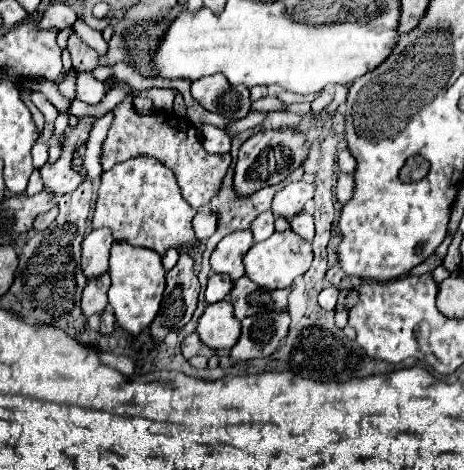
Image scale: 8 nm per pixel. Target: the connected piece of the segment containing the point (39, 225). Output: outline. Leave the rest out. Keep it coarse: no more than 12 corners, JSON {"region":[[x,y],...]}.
{"region":[[58,208],[34,220],[34,230],[46,230],[56,220]]}

